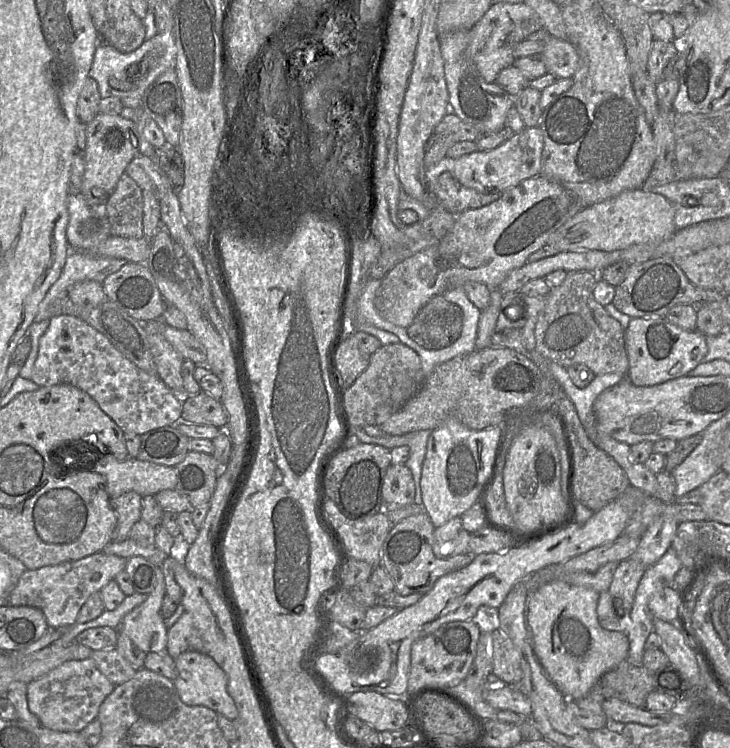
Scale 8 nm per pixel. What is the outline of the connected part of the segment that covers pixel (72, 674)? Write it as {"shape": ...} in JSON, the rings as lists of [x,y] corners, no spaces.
{"shape":[[[91,658],[68,660],[27,684],[28,708],[43,727],[59,732],[79,732],[97,719],[102,702],[115,687]]]}

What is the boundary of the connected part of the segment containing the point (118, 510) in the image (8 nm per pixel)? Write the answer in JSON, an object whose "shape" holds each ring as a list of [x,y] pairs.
{"shape":[[[134,491],[110,499],[110,505],[117,516],[112,541],[123,541],[128,538],[134,524],[141,519],[142,499],[143,497]]]}

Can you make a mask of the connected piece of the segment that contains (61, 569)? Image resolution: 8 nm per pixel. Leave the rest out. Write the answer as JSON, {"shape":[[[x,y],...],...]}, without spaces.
{"shape":[[[98,552],[75,561],[45,566],[36,570],[27,569],[8,594],[10,606],[30,606],[40,609],[48,629],[70,627],[89,596],[105,587],[126,567],[127,559],[117,555]]]}

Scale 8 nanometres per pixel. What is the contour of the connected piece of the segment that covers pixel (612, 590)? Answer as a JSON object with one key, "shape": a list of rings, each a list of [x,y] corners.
{"shape":[[[633,558],[619,562],[608,590],[618,616],[622,617],[631,611],[637,587],[646,569]]]}

